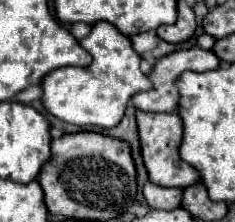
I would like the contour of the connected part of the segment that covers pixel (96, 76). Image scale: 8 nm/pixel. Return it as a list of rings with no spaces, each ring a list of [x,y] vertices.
[[[109,22],[93,24],[91,32],[83,40],[79,40],[79,44],[93,56],[93,62],[87,68],[67,66],[49,72],[41,80],[43,88],[41,102],[49,114],[67,124],[113,128],[123,118],[129,98],[137,92],[149,90],[151,82],[139,68],[141,58],[133,50],[131,40],[119,34],[113,28],[113,24]]]

